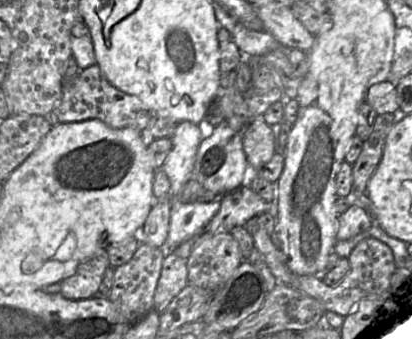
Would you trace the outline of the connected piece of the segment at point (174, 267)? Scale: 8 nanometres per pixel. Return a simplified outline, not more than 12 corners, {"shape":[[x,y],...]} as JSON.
{"shape":[[166,255],[154,294],[164,311],[188,283],[187,259]]}

